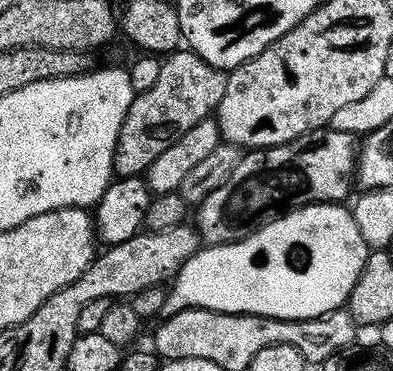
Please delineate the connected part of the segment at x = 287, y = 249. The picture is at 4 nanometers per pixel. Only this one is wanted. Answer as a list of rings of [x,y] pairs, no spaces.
[[[309,203],[307,207],[296,207],[285,215],[278,216],[277,219],[271,219],[248,237],[238,239],[234,243],[203,246],[178,270],[170,289],[174,292],[174,300],[178,303],[204,303],[204,309],[209,311],[226,311],[229,315],[266,315],[269,319],[314,319],[317,315],[326,315],[330,311],[339,310],[349,300],[350,290],[352,285],[356,285],[364,269],[367,254],[368,248],[364,237],[360,237],[360,229],[356,229],[354,216],[347,208],[345,211],[338,203]]]

